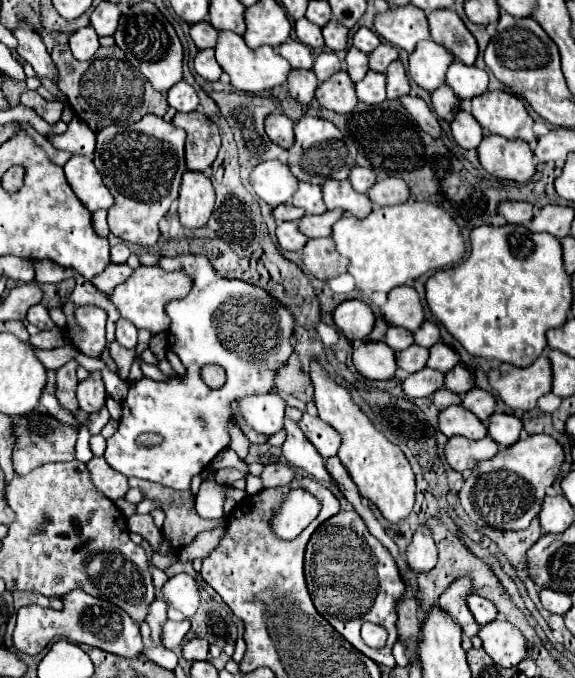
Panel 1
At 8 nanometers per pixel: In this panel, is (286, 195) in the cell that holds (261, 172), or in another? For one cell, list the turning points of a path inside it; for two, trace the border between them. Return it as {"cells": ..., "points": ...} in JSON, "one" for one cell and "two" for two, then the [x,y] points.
{"cells":"one","points":[[274,182]]}

